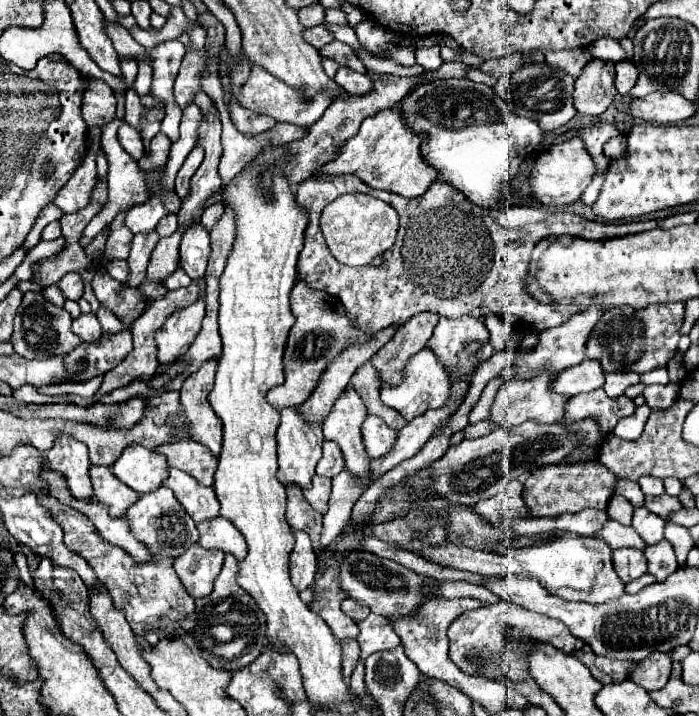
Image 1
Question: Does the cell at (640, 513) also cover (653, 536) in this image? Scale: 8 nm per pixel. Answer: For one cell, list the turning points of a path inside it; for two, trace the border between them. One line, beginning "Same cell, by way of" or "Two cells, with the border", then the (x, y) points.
Same cell, by way of (648, 534)

